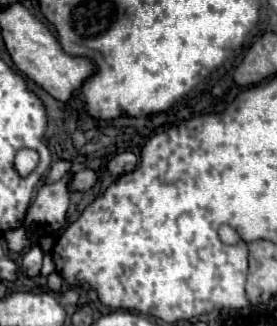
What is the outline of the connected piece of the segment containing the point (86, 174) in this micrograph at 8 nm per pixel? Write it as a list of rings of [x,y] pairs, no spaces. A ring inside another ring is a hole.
[[[83,169],[79,173],[73,175],[73,181],[69,181],[69,191],[77,193],[77,191],[89,191],[95,183],[97,175],[91,169]]]

